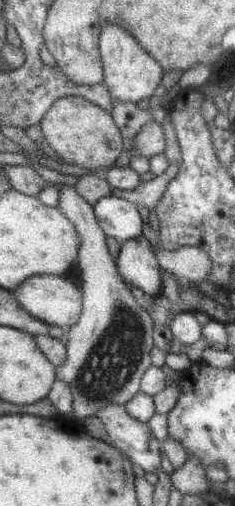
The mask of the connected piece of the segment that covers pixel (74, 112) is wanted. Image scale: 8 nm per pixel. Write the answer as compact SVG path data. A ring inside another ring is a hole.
M80 96L58 98L39 120L44 142L61 162L91 171L110 167L122 152L122 137L110 113Z

